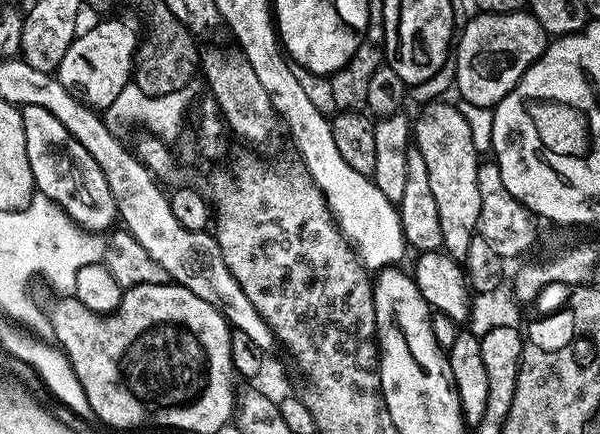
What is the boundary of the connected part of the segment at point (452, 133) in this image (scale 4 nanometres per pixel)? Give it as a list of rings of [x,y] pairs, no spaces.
[[[431,102],[413,122],[413,146],[421,152],[429,172],[429,185],[437,200],[437,216],[441,220],[442,249],[456,260],[469,252],[469,244],[477,236],[481,216],[481,192],[477,189],[477,172],[481,161],[475,152],[469,120],[458,108],[447,102]]]

